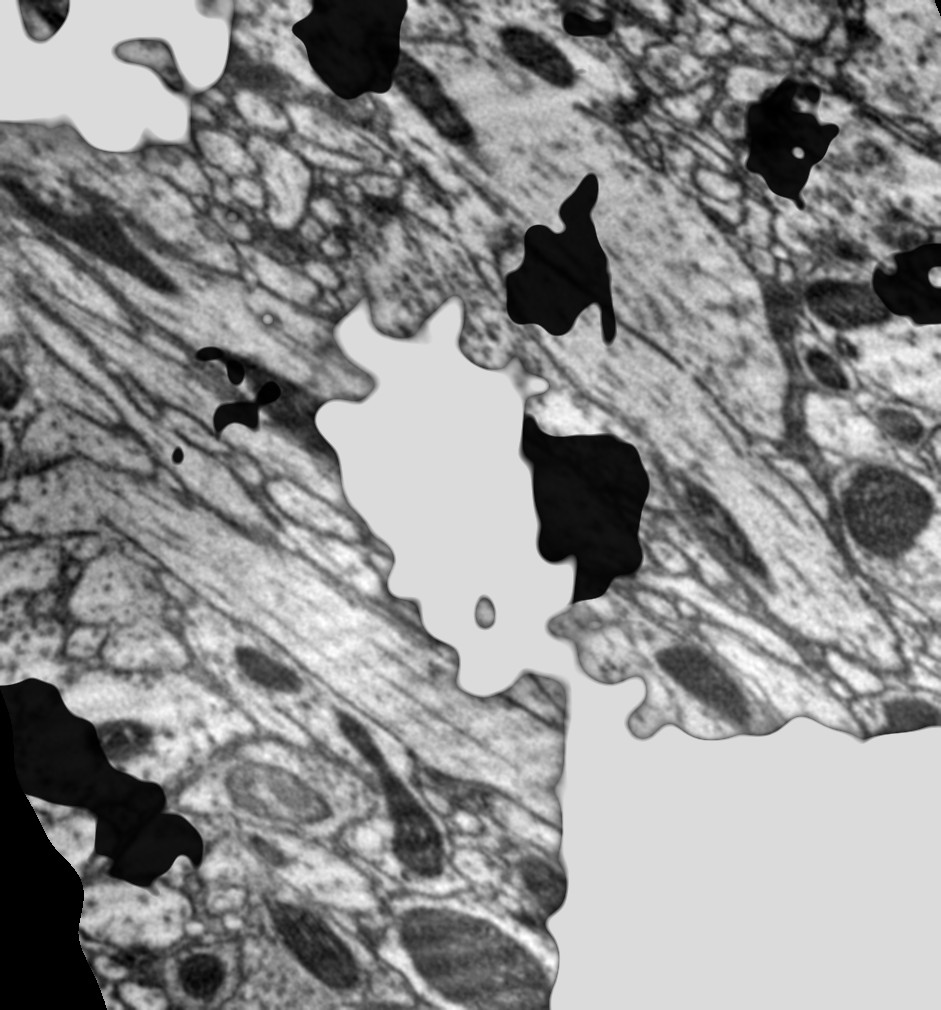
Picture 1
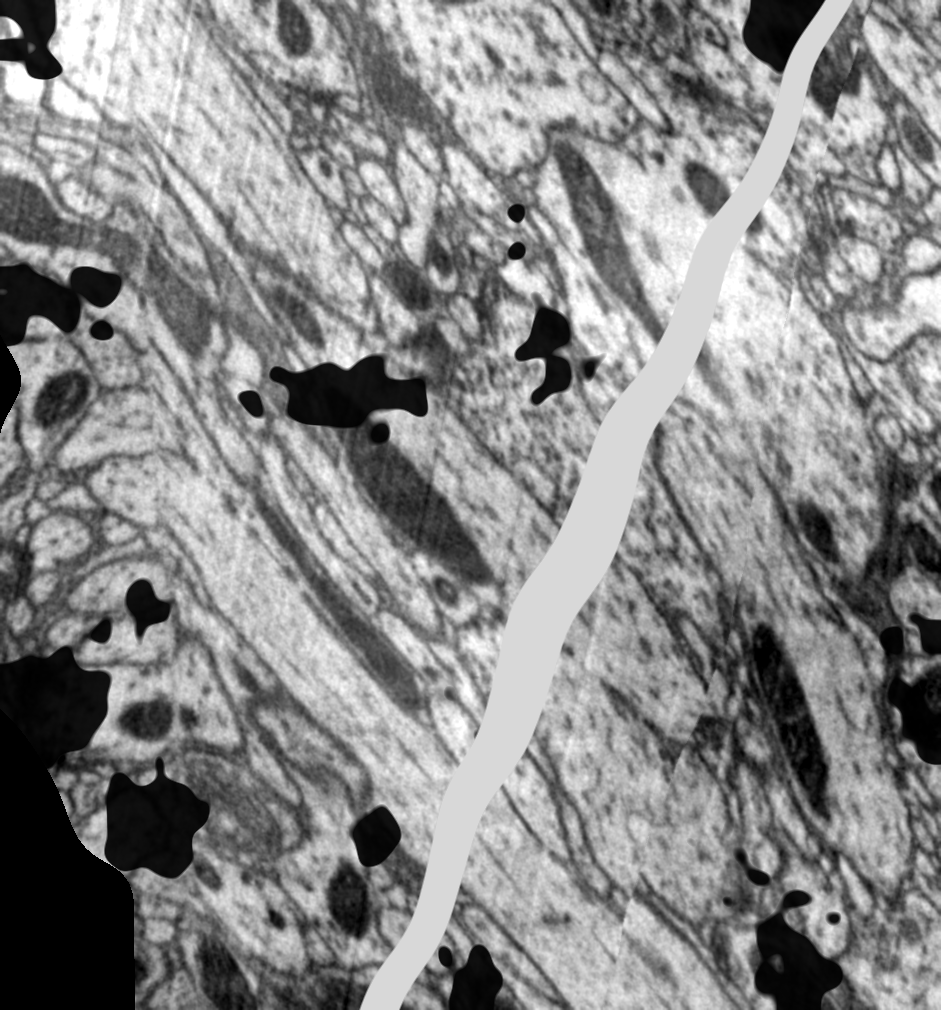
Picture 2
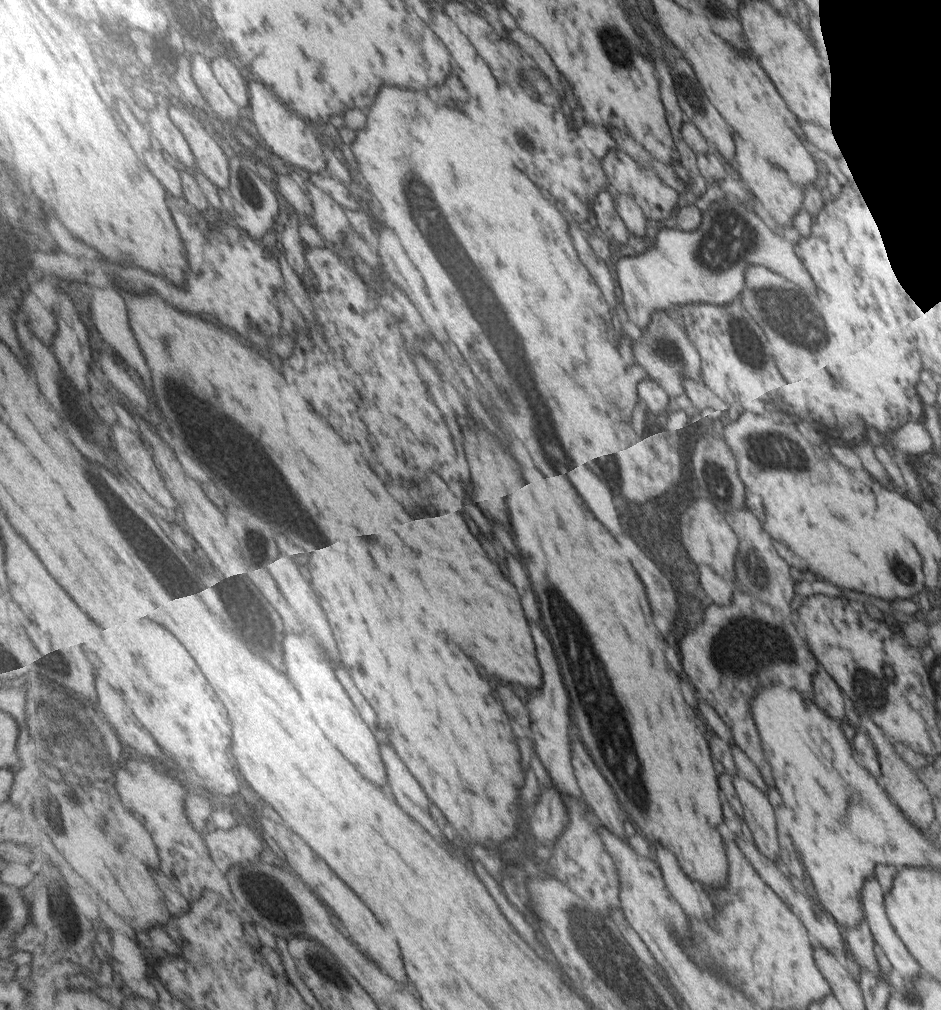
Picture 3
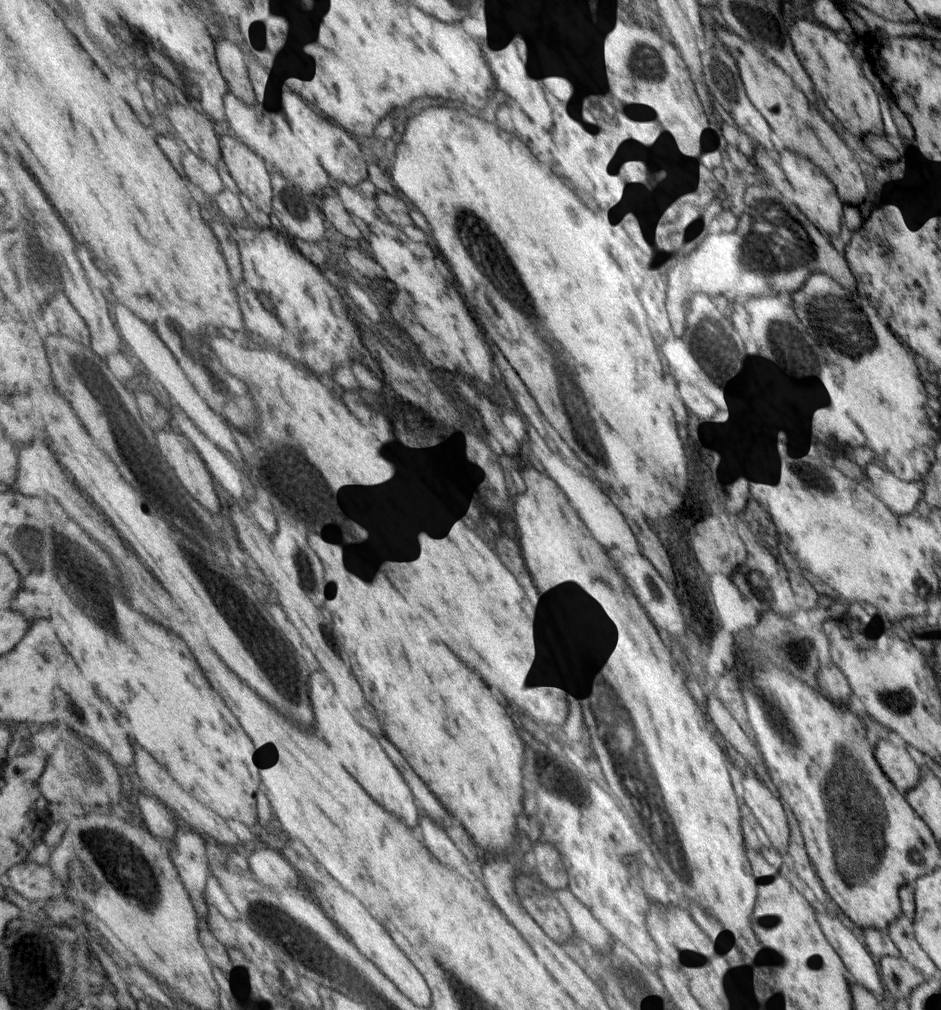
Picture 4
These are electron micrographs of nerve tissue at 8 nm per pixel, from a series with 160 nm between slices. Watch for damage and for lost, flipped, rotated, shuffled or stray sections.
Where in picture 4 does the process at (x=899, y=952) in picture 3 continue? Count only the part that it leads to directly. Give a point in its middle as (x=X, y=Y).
(x=902, y=933)

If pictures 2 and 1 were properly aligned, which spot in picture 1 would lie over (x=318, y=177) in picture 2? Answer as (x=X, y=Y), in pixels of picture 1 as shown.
(x=145, y=160)

